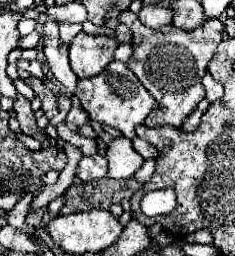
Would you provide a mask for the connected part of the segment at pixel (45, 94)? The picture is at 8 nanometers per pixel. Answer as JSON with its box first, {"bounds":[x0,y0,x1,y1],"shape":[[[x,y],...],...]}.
{"bounds":[24,76,58,118],"shape":[[[30,76],[30,78],[26,78],[24,82],[26,82],[26,84],[36,92],[36,96],[42,100],[42,110],[44,110],[46,118],[52,118],[52,116],[58,112],[54,92],[52,92],[40,78],[36,78],[36,76]]]}

